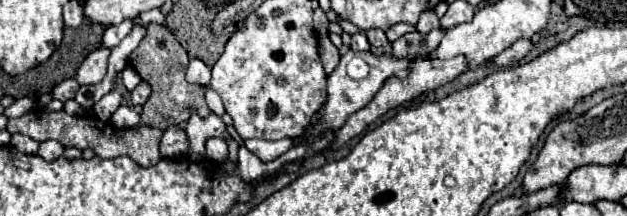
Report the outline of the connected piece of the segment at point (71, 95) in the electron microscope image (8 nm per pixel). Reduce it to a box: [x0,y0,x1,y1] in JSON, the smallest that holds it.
[51,79,79,101]

